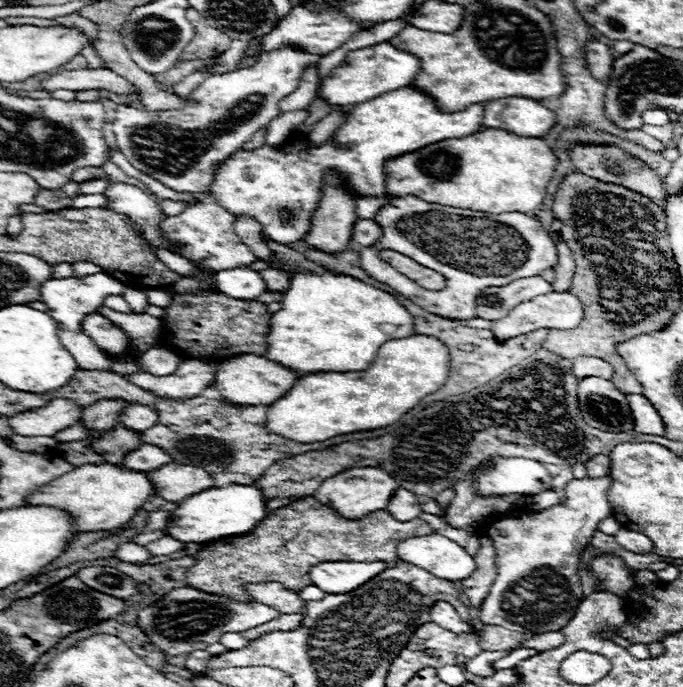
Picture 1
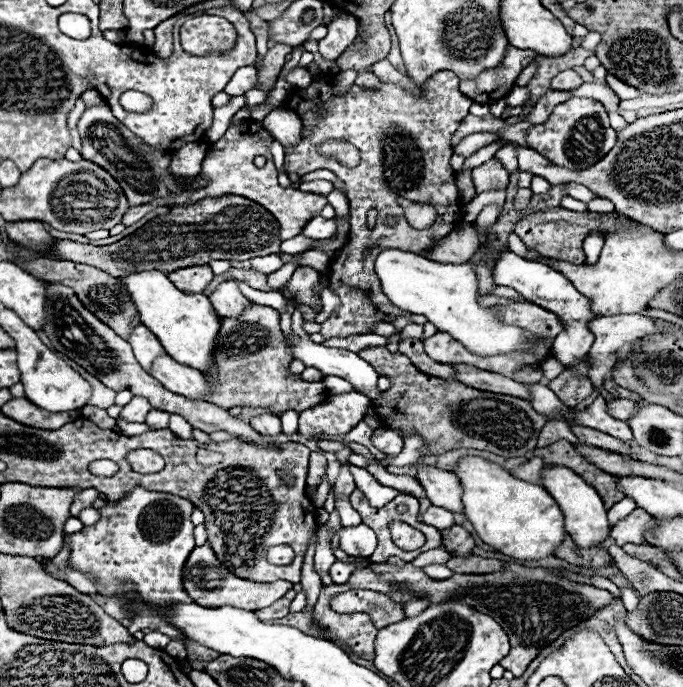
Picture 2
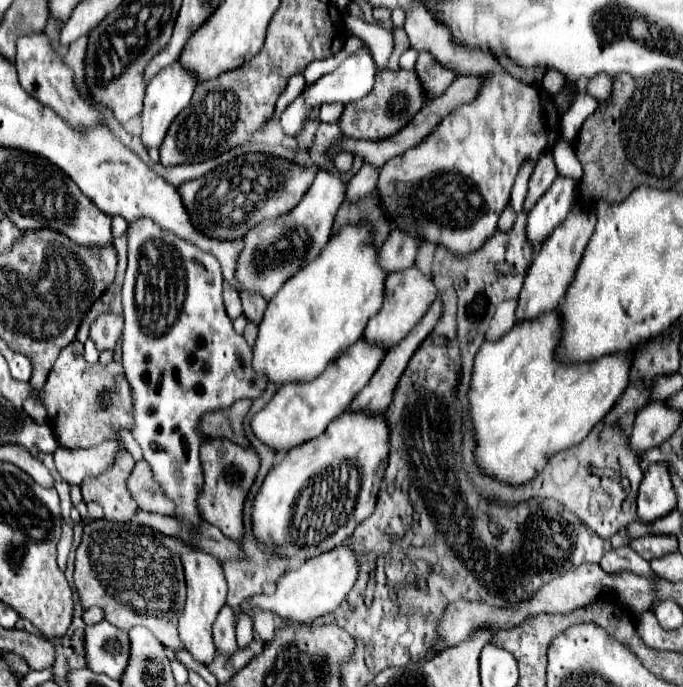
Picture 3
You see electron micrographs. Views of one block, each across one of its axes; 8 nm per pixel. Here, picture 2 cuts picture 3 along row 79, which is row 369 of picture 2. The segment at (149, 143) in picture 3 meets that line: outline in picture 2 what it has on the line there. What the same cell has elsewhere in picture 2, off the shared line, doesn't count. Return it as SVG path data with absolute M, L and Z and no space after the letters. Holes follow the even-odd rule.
M162 356L154 362L152 376L156 376L156 380L164 384L164 388L174 394L186 396L188 400L204 400L204 396L210 392L210 384L200 370L180 366L170 356Z

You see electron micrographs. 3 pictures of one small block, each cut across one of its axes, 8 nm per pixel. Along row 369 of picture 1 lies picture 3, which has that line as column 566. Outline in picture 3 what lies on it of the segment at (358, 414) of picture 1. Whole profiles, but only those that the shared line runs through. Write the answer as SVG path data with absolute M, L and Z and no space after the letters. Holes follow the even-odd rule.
M548 312L532 322L516 324L496 342L484 342L474 358L472 380L466 394L476 436L474 458L482 474L496 478L498 482L520 486L526 484L526 480L536 478L548 464L550 454L576 446L588 436L592 426L606 416L628 384L632 354L612 354L594 362L564 368L554 360L558 336L560 316L558 312Z

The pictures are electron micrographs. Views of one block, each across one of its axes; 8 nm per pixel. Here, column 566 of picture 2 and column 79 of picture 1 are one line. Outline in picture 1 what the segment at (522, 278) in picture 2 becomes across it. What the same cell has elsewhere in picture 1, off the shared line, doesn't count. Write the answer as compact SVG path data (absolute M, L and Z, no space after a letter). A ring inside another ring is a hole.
M100 272L100 274L92 274L86 278L62 278L62 280L48 280L44 286L40 286L40 300L48 306L46 314L52 316L58 324L58 336L60 342L64 344L64 348L68 348L68 352L72 352L74 360L78 362L80 368L84 370L110 370L110 358L104 350L100 350L80 328L84 316L88 312L96 312L104 298L110 294L122 294L124 292L124 284L118 282L116 278Z

